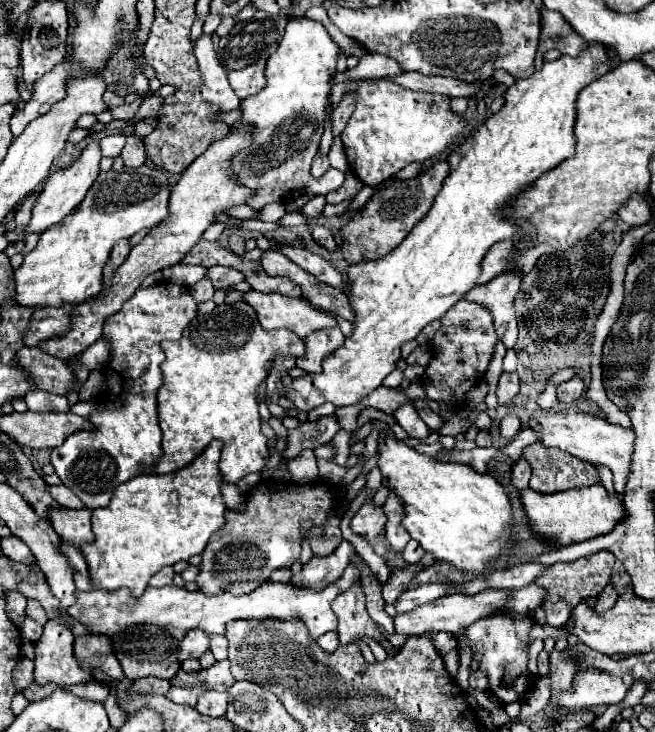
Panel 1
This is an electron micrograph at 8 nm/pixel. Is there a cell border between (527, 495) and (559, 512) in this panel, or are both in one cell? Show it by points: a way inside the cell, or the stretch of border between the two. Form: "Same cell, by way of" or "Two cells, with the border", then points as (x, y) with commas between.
Same cell, by way of (557, 514)

